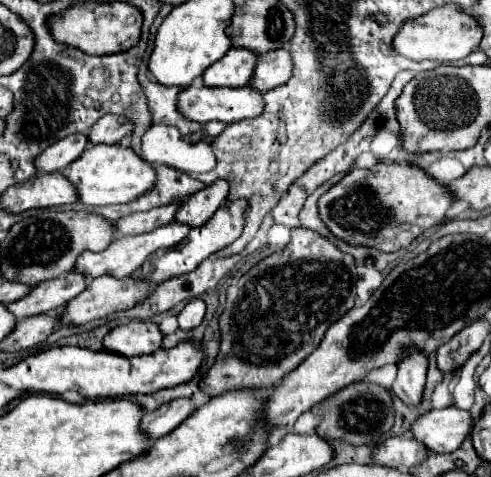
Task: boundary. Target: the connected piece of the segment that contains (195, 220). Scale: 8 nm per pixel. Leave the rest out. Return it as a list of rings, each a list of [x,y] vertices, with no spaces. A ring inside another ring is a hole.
[[[220,179],[208,187],[192,193],[178,209],[176,221],[198,227],[214,215],[214,211],[226,201],[226,197],[228,197],[228,181]]]

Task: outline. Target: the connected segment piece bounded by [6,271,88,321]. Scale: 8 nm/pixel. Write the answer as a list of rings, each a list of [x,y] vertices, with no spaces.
[[[70,271],[62,277],[38,283],[24,299],[8,303],[6,307],[16,315],[18,321],[40,313],[58,313],[62,311],[62,307],[68,305],[70,299],[74,299],[78,293],[86,289],[86,283],[88,283],[86,275]]]

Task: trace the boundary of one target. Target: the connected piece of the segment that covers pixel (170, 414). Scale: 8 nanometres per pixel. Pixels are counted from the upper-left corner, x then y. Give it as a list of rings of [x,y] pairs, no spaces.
[[[174,399],[170,403],[162,403],[160,409],[154,409],[152,413],[144,413],[140,431],[150,439],[156,441],[162,435],[170,433],[176,425],[180,425],[192,411],[194,403],[190,399]]]

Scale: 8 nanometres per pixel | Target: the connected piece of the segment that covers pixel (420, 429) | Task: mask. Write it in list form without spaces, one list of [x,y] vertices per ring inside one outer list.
[[[446,407],[432,409],[420,415],[412,423],[410,433],[416,441],[426,443],[432,453],[450,453],[460,447],[470,429],[472,419],[468,411],[462,411],[458,407]]]

